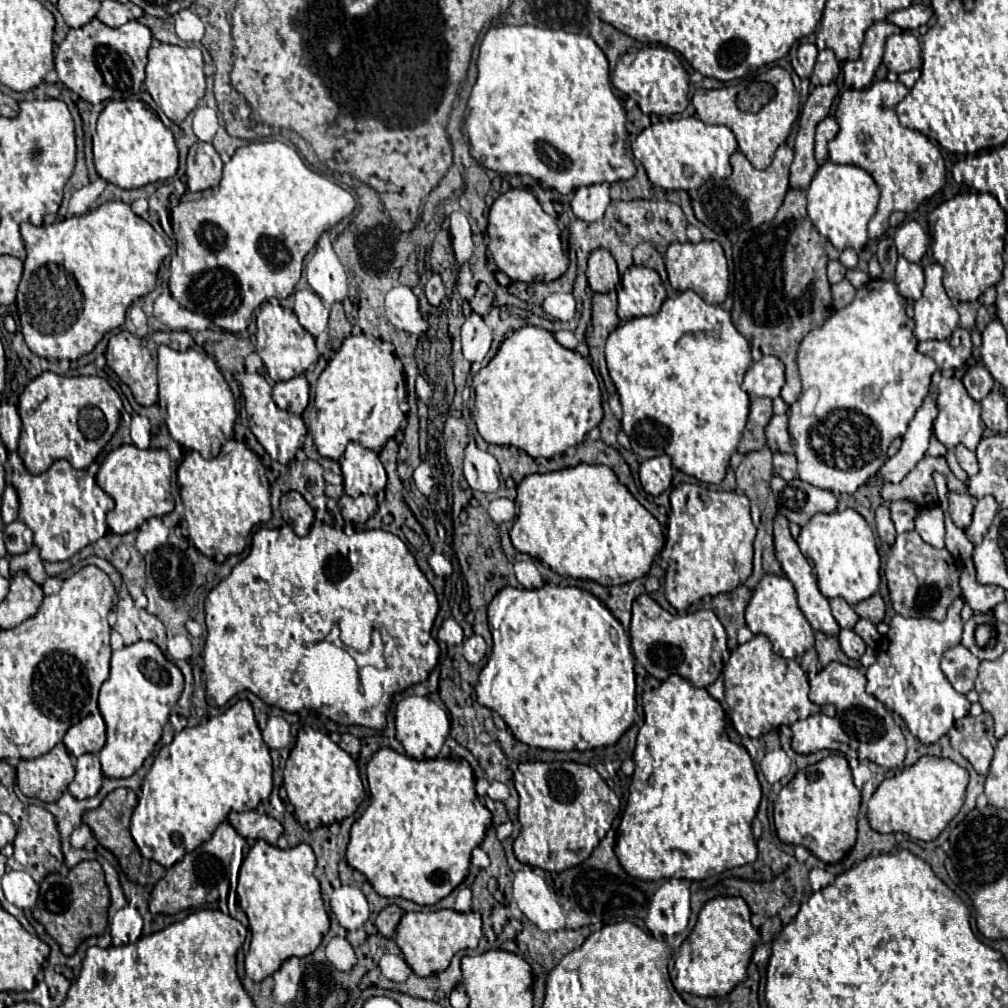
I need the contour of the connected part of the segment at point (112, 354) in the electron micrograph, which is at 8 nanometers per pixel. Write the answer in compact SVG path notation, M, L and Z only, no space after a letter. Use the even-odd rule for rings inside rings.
M118 332L110 338L106 350L106 364L120 376L124 384L130 386L134 400L140 406L152 406L158 400L158 386L156 386L156 348L160 344L170 346L172 350L188 350L192 346L190 332L154 332L146 338L138 338L130 332Z

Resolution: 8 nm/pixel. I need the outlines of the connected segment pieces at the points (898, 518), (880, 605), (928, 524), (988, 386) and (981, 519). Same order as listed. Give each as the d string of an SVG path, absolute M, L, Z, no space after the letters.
M888 502L886 506L890 510L896 532L908 532L914 528L914 518L916 518L918 510L912 502Z
M874 594L874 596L858 602L854 606L854 610L856 610L856 614L860 618L866 618L866 620L870 620L874 624L880 624L882 618L884 618L884 600L882 600L880 594Z
M940 506L926 508L918 514L916 518L916 528L914 528L920 538L934 546L934 548L944 548L944 514Z
M976 364L976 366L972 366L972 368L964 374L962 384L964 384L966 392L968 392L976 402L980 402L980 400L992 390L994 380L992 380L990 372L988 372L984 366L978 366L978 364Z
M986 496L986 498L980 498L980 500L976 502L974 514L972 514L972 522L970 522L970 526L966 528L966 536L968 536L968 540L970 540L974 546L978 546L978 544L982 542L982 538L984 538L986 530L990 528L990 524L992 524L996 512L998 512L998 502L996 502L994 498Z

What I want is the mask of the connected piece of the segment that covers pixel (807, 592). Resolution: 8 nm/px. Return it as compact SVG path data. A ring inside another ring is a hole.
M776 512L776 516L774 516L774 548L776 548L776 558L778 558L778 562L780 562L780 566L782 566L782 570L784 570L784 574L786 574L786 578L788 578L788 580L794 584L794 588L796 588L798 606L800 606L800 610L804 612L804 616L808 618L808 622L812 624L812 628L814 628L814 630L820 630L820 632L824 632L824 634L836 636L838 630L840 630L840 626L838 626L838 622L834 620L834 616L832 616L832 612L830 612L828 598L824 598L824 596L820 594L818 584L816 584L816 574L814 574L812 566L808 564L808 560L802 556L802 552L800 552L796 540L792 538L792 534L790 534L790 530L788 530L788 520L784 518L782 512Z

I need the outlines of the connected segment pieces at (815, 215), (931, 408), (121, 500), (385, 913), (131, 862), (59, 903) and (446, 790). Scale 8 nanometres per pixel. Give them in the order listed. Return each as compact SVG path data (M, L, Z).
M826 160L808 186L808 216L812 218L816 230L828 238L834 248L844 250L850 246L860 254L868 242L866 226L878 206L878 196L880 190L866 170Z
M932 390L914 414L912 422L908 424L902 448L892 458L888 458L886 464L878 470L878 476L882 476L884 482L900 482L924 458L936 416L936 392Z
M124 444L112 450L100 470L98 470L98 486L112 496L114 510L106 514L106 521L110 522L110 530L116 534L126 534L138 530L146 518L164 516L174 510L174 500L170 494L170 476L173 475L172 460L164 448L156 450L140 450L134 444Z
M396 904L386 906L378 914L378 918L376 918L376 928L380 930L380 934L386 936L386 938L392 938L394 936L394 930L396 930L400 918L402 918L402 914L404 914L404 910L400 906L396 906Z
M116 788L116 790L112 790L112 792L102 800L102 806L98 806L98 808L86 812L84 818L82 818L82 822L88 824L88 826L92 828L92 832L94 832L94 838L118 858L122 872L124 872L132 882L136 882L136 884L146 884L146 882L150 880L150 876L148 876L148 874L150 874L150 866L146 866L144 858L142 858L140 852L138 852L138 846L134 844L134 840L132 840L132 836L130 836L130 830L128 830L134 808L136 808L136 794L134 794L132 790L128 790L128 788Z
M96 860L76 864L66 876L50 874L40 884L40 898L34 908L34 918L46 928L46 932L58 942L66 956L72 956L82 940L90 936L102 936L108 924L106 908L110 904L110 892L104 882L102 866Z
M392 748L378 750L368 762L370 806L352 824L348 842L348 864L360 870L374 890L386 898L406 898L420 906L436 904L448 896L468 874L470 852L482 842L492 814L480 804L474 792L474 774L462 758L434 758L414 760Z

